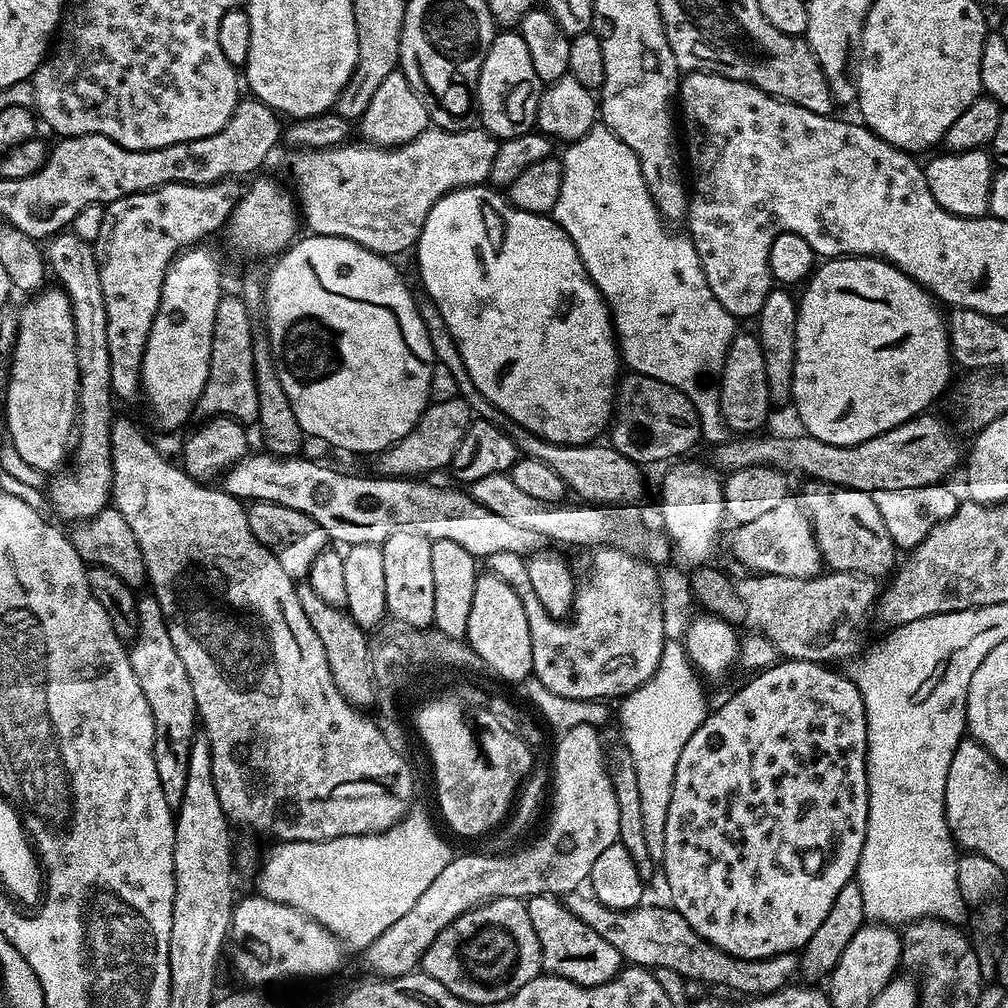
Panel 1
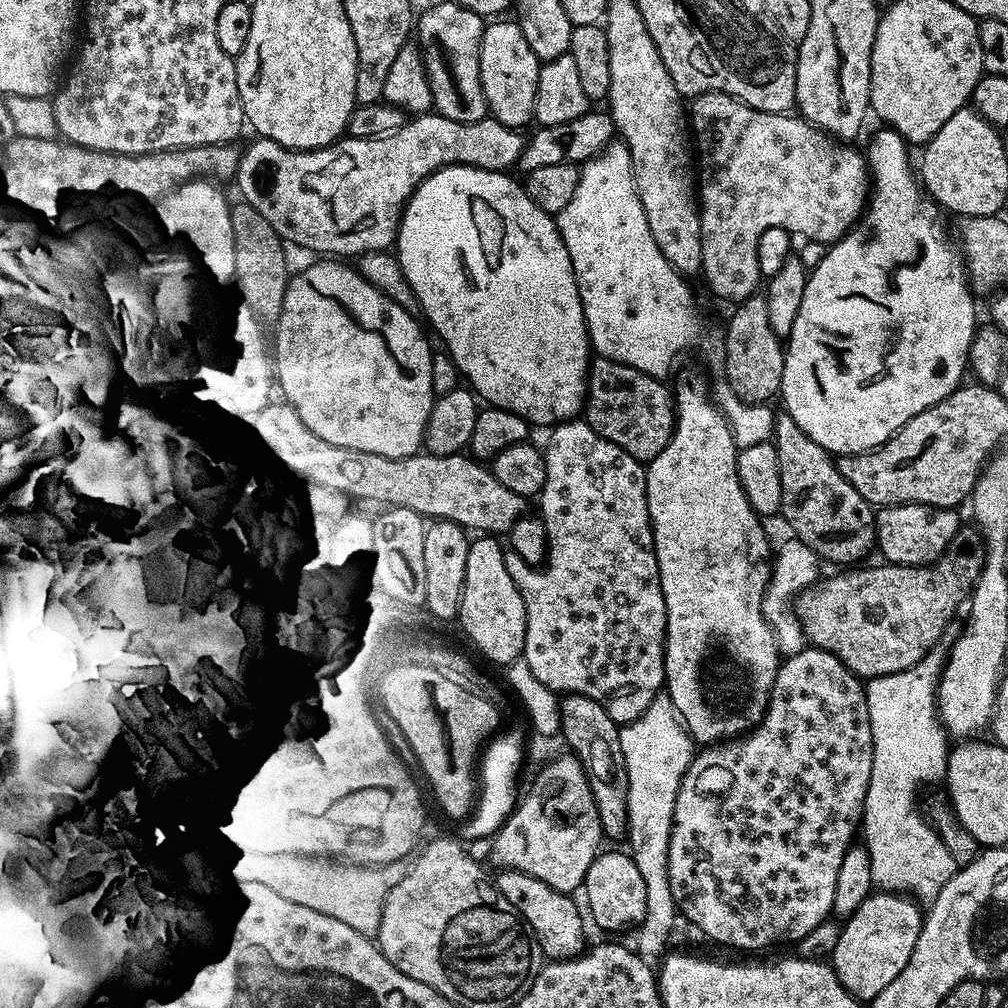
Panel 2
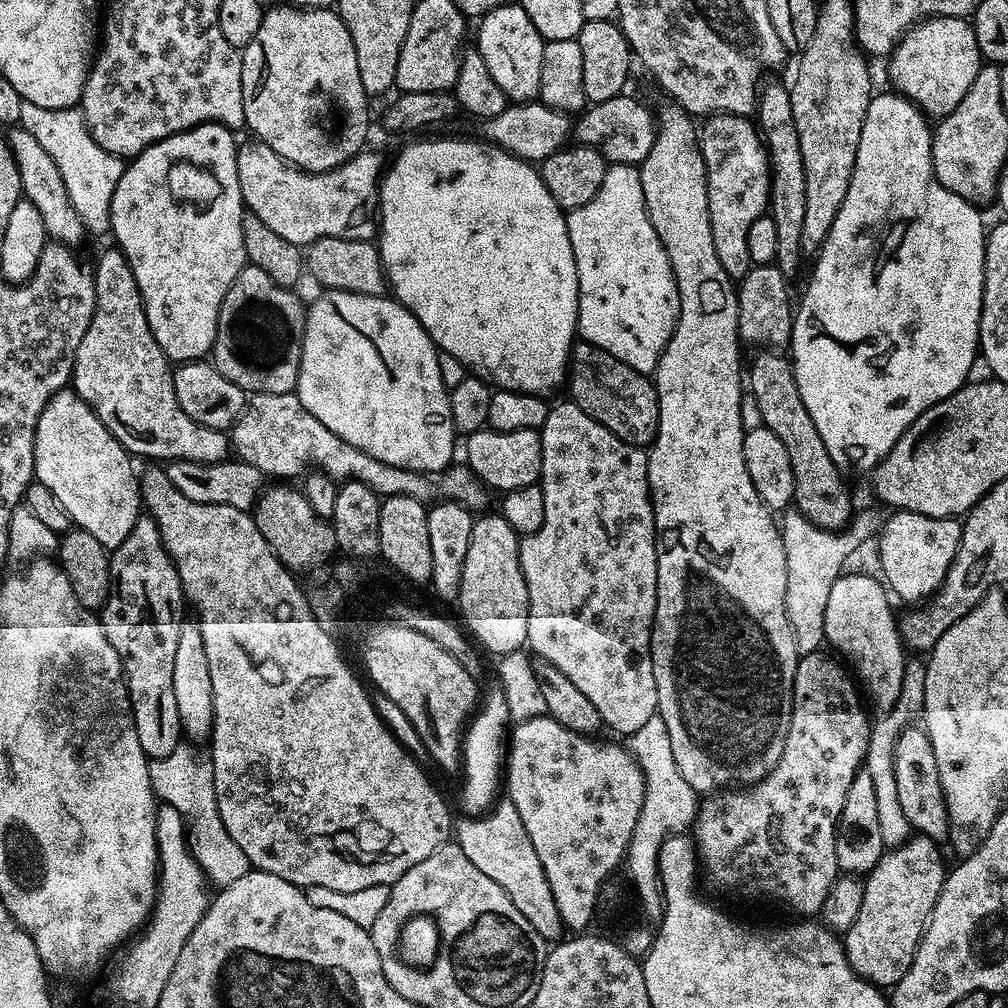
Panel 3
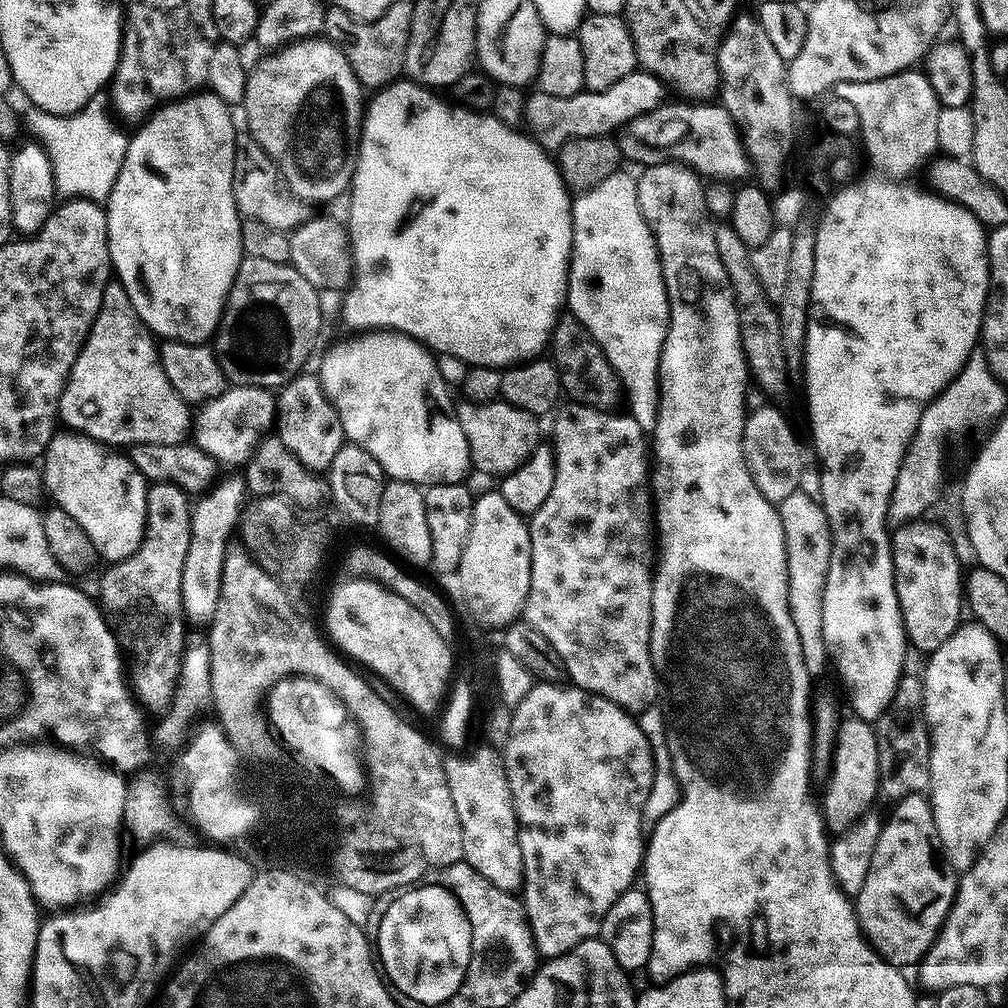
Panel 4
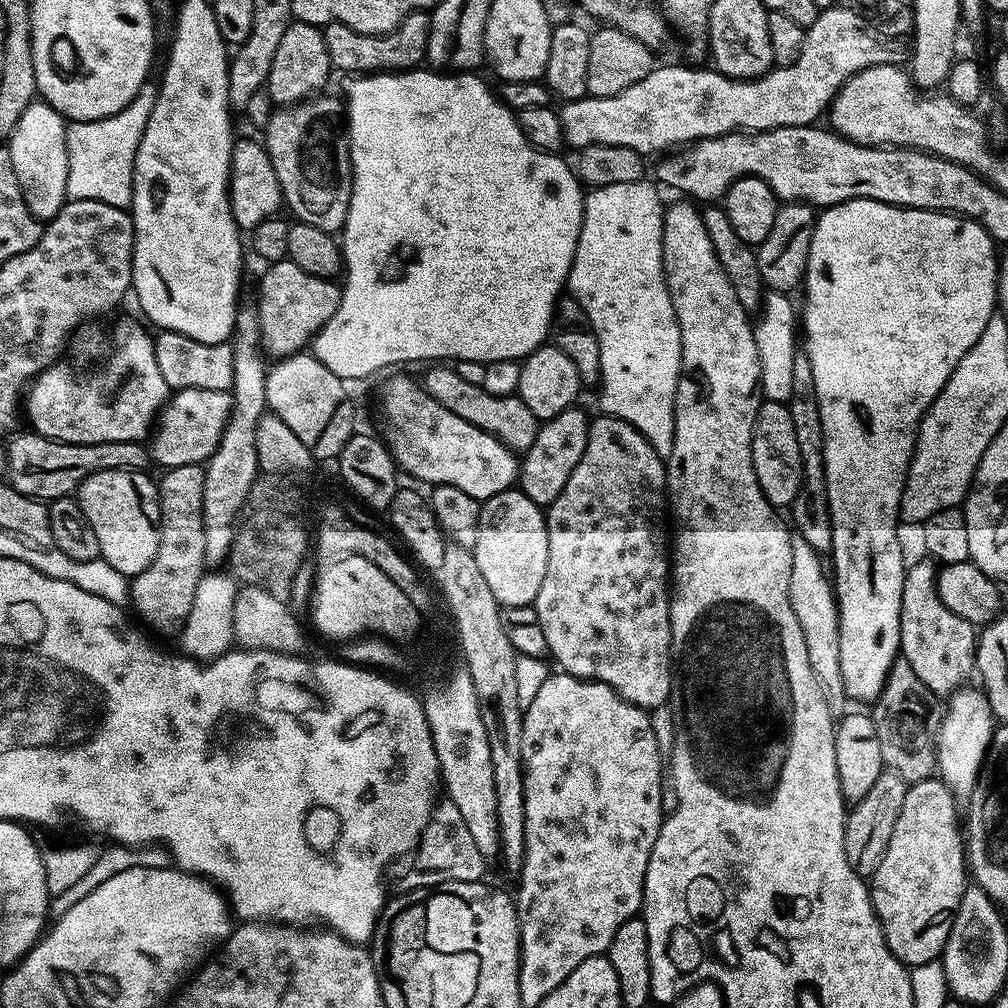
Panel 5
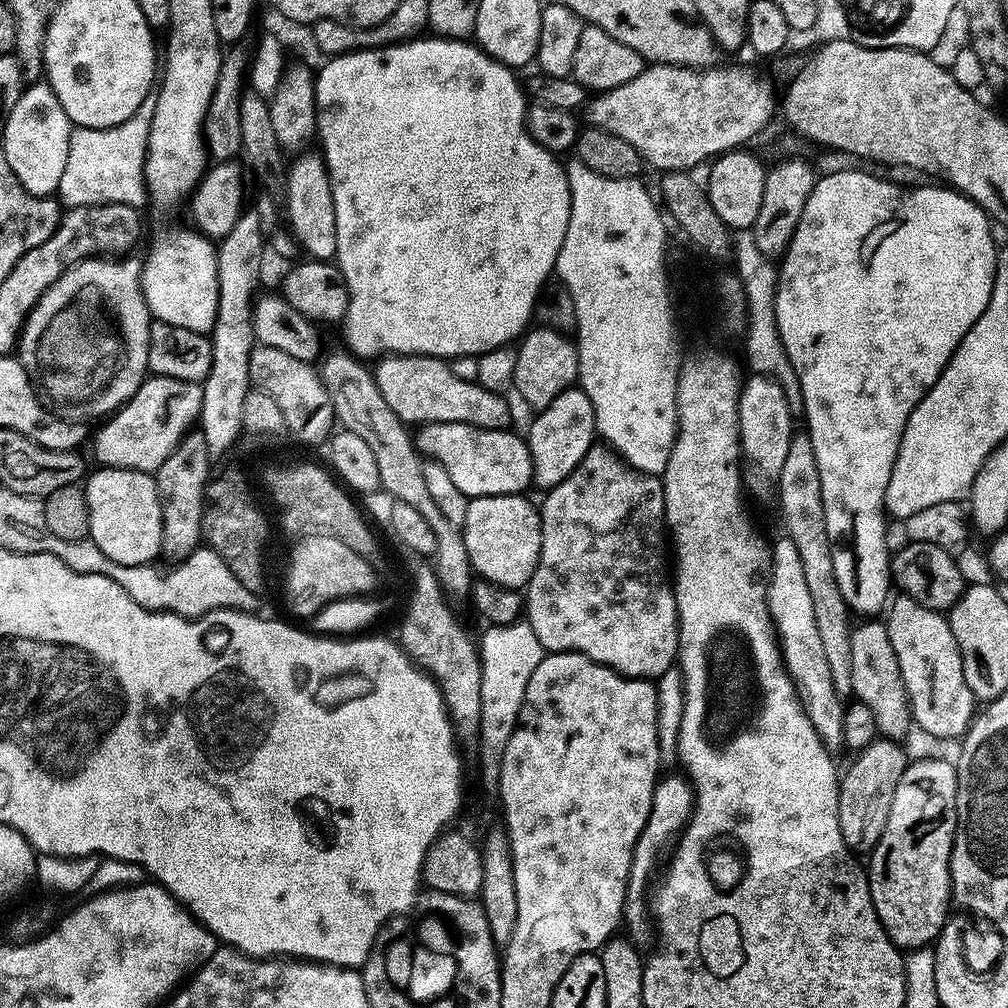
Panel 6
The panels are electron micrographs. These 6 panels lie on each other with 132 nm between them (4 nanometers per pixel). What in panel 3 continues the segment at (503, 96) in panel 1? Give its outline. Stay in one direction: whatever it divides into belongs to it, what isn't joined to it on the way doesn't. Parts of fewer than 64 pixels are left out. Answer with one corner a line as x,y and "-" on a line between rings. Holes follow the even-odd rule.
509,2
506,6
498,6
498,10
490,10
479,17
480,44
478,51
490,69
494,82
502,86
502,90
512,102
532,102
540,95
540,79
542,78
542,50
546,41
534,30
534,22
530,22
530,14
518,2

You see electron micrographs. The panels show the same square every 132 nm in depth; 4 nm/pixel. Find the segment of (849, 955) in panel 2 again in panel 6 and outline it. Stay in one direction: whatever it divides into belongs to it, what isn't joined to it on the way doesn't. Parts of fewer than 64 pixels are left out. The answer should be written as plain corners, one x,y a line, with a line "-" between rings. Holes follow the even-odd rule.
913,759
894,790
886,830
870,853
868,885
878,918
892,943
901,950
931,945
950,919
952,845
958,831
961,781
948,760

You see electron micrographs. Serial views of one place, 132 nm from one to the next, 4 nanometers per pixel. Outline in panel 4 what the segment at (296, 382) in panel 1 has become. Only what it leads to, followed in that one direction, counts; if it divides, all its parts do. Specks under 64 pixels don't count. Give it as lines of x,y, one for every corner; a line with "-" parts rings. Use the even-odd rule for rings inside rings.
364,330
358,336
352,336
349,340
340,340
328,353
324,356
324,361
320,364
318,375
320,377
320,385
324,388
328,401
336,408
338,418
344,427
345,437
351,443
357,444
360,448
364,448
370,455
374,457
382,466
385,477
394,480
405,480
417,486
427,486
430,484
458,484
465,479
464,475
470,472
470,461
468,459
468,443
466,442
466,434
462,434
462,426
457,422
455,415
439,412
436,404
431,400
431,396
437,396
438,399
444,400
448,396
448,388
444,385
444,376
440,373
440,368
436,365
437,357
433,355
429,349
425,348
418,340
412,339
410,336
404,335
403,332
395,330

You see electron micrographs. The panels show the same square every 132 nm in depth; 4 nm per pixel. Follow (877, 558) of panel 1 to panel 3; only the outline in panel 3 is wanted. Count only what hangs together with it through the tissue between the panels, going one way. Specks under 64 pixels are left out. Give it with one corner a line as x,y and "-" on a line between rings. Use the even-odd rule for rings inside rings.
760,350
755,354
752,369
746,372
746,384
752,387
750,395
758,402
758,410
762,410
763,427
774,430
774,434
782,438
782,446
786,446
796,483
795,511
814,526
839,533
854,515
852,496
844,485
845,473
830,458
830,450
826,450
826,442
822,442
822,434
818,434
818,426
814,426
814,418
810,418
810,410
806,410
806,402
802,402
802,394
798,394
791,359
776,350

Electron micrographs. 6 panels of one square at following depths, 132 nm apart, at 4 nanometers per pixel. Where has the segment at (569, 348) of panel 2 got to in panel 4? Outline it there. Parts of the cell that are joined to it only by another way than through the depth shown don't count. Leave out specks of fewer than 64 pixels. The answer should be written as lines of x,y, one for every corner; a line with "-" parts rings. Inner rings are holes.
401,78
395,84
389,84
388,87
379,89
375,93
376,96
371,97
370,103
367,105
364,114
364,128
360,132
360,153
356,159
356,172
352,175
352,183
350,185
350,197
352,196
352,205
348,208
348,220
346,219
346,227
348,230
348,238
352,241
352,266
354,269
354,279
350,287
343,293
344,299
344,320
346,323
356,326
358,330
395,330
403,332
404,335
412,337
414,340
420,341
425,348
433,353
439,354
441,357
453,356
456,360
461,360
464,366
475,366
478,368
511,368
518,364
523,364
529,360
535,360
541,355
540,352
549,347
552,328
556,325
557,320
562,315
562,309
566,304
568,294
568,266
572,255
572,202
573,197
567,188
564,187
564,180
560,177
560,169
557,161
552,160
547,151
541,148
531,135
520,133
520,130
506,126
502,122
498,122
498,118
491,114
482,112
472,112
468,108
453,106
447,99
439,100
437,93
433,89
418,84
414,80

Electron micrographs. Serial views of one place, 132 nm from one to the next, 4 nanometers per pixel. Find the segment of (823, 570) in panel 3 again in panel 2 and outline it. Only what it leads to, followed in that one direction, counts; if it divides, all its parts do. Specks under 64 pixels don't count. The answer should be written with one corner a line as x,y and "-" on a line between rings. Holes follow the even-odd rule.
789,537
781,547
777,547
771,578
763,596
763,616
768,624
773,625
773,632
776,635
776,645
779,648
781,657
788,659
798,654
807,647
807,640
801,628
801,622
796,618
794,611
795,598
808,587
817,583
820,559
816,552
810,550
805,543
795,537

